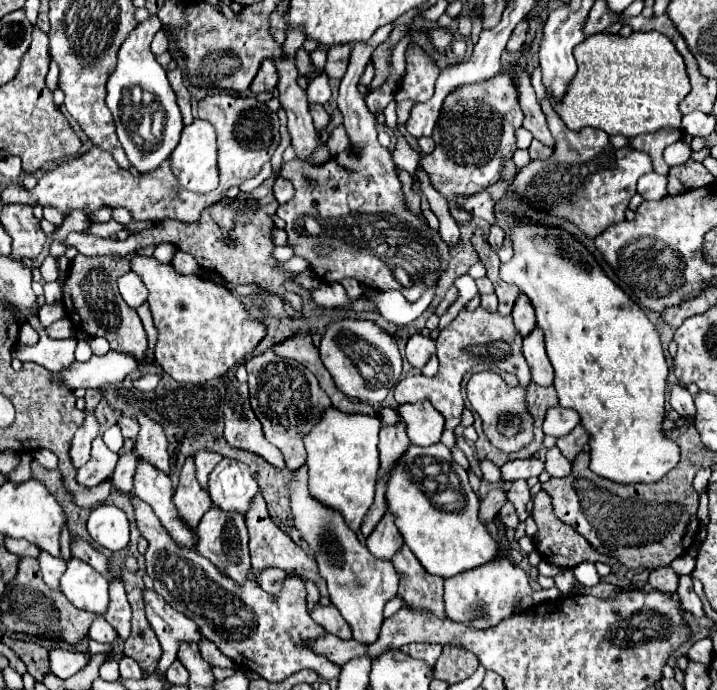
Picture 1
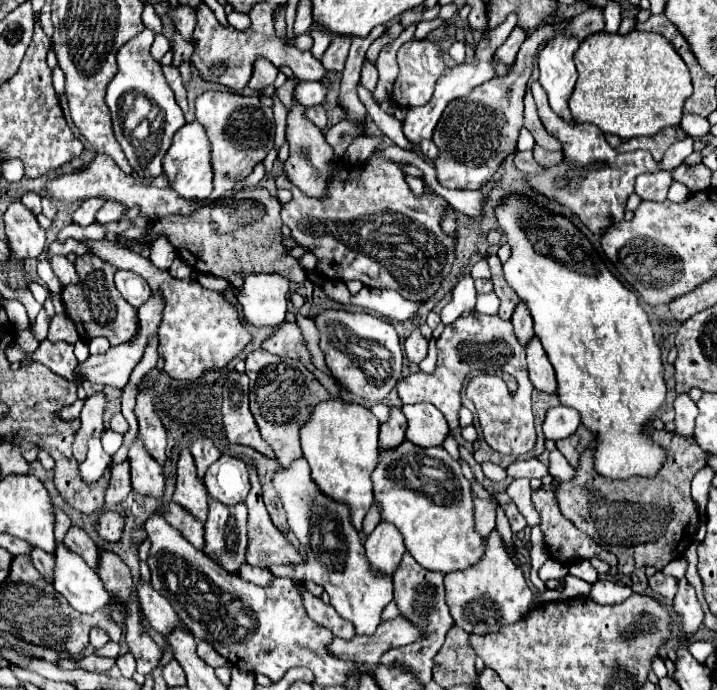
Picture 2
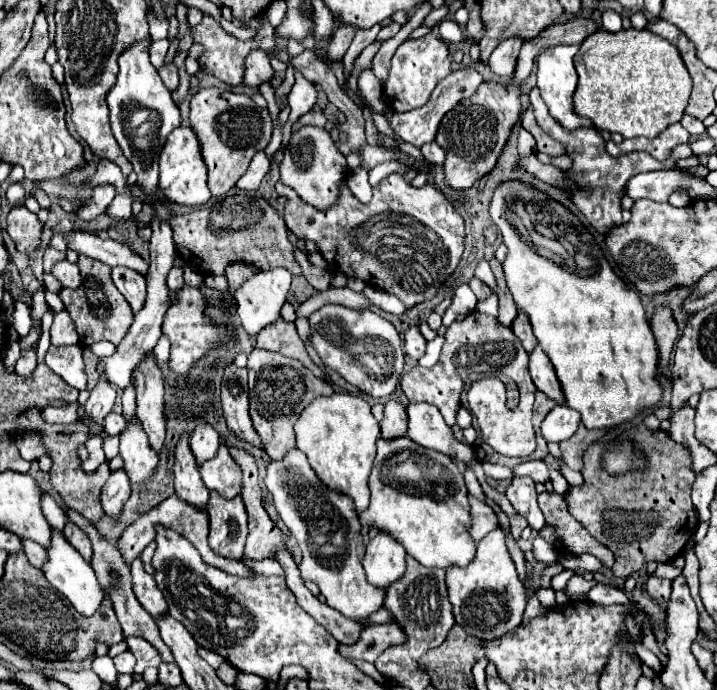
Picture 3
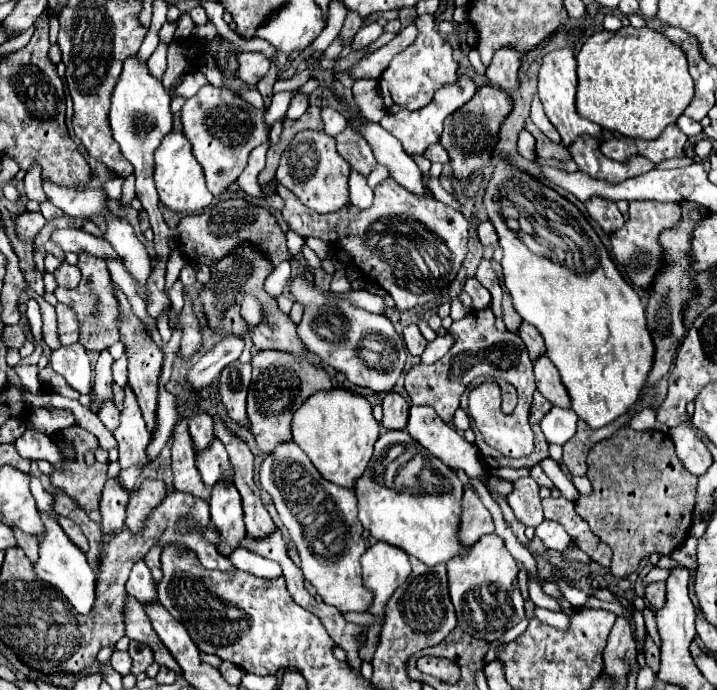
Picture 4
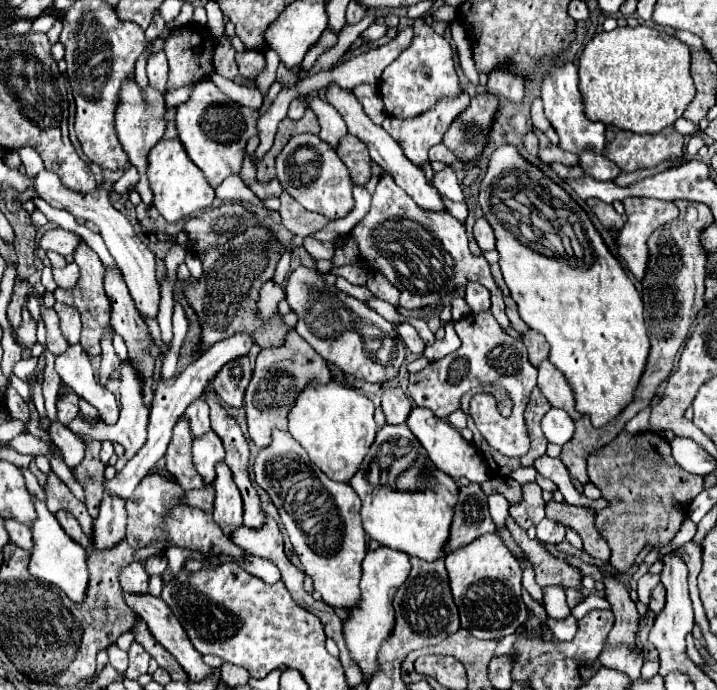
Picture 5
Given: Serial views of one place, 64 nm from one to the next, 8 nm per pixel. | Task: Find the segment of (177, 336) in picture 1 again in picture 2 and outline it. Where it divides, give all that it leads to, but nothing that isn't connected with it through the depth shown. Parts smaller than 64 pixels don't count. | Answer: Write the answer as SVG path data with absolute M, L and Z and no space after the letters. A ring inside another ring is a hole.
M88 240L88 248L94 256L108 260L108 264L132 270L140 274L152 292L158 292L164 298L162 322L158 326L160 346L158 354L164 358L164 372L176 380L198 380L206 372L222 370L242 354L242 350L252 342L252 332L248 324L242 324L242 316L234 304L230 304L222 292L206 290L200 282L190 278L172 278L168 270L156 268L148 258L132 252L130 248L122 248L110 240Z

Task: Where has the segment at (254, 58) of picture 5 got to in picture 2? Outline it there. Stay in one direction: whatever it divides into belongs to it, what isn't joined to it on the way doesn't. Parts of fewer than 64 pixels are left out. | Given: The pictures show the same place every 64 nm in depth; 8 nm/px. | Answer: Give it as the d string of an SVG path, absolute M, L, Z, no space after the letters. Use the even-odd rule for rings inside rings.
M256 60L256 68L254 68L254 76L248 82L248 88L260 92L266 86L270 86L278 76L278 68L270 62L270 60Z

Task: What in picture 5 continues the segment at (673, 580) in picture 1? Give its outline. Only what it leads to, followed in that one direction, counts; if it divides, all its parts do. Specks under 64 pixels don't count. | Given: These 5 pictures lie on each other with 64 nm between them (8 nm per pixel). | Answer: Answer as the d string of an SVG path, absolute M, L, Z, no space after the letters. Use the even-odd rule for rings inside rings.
M658 584L652 592L650 592L650 604L648 604L648 608L656 614L656 612L660 612L660 608L664 608L664 596L666 596L666 592L664 592L664 586L662 584Z

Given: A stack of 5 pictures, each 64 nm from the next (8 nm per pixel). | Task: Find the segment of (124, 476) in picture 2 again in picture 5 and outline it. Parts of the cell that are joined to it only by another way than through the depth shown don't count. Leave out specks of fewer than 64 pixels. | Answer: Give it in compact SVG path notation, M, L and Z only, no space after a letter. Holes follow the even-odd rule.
M106 494L100 504L98 520L94 520L94 548L108 548L122 538L126 538L124 500L120 496Z

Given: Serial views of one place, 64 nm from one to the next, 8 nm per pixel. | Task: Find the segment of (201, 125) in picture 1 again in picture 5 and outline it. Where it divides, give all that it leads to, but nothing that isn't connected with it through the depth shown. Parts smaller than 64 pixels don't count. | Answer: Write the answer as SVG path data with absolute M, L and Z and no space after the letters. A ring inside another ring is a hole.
M180 138L160 140L160 144L152 148L152 152L148 154L148 180L152 184L152 190L156 192L154 208L168 222L178 222L180 218L188 218L196 210L204 210L214 202L214 192L210 184L204 180L200 168L196 168L196 164L192 164L192 160L188 158Z

